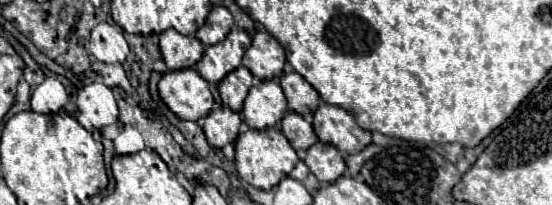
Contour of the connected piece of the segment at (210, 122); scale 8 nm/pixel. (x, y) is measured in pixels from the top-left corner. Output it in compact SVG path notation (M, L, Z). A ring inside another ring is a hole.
M218 107L204 119L204 133L212 147L224 147L234 143L240 129L240 115L230 107Z

